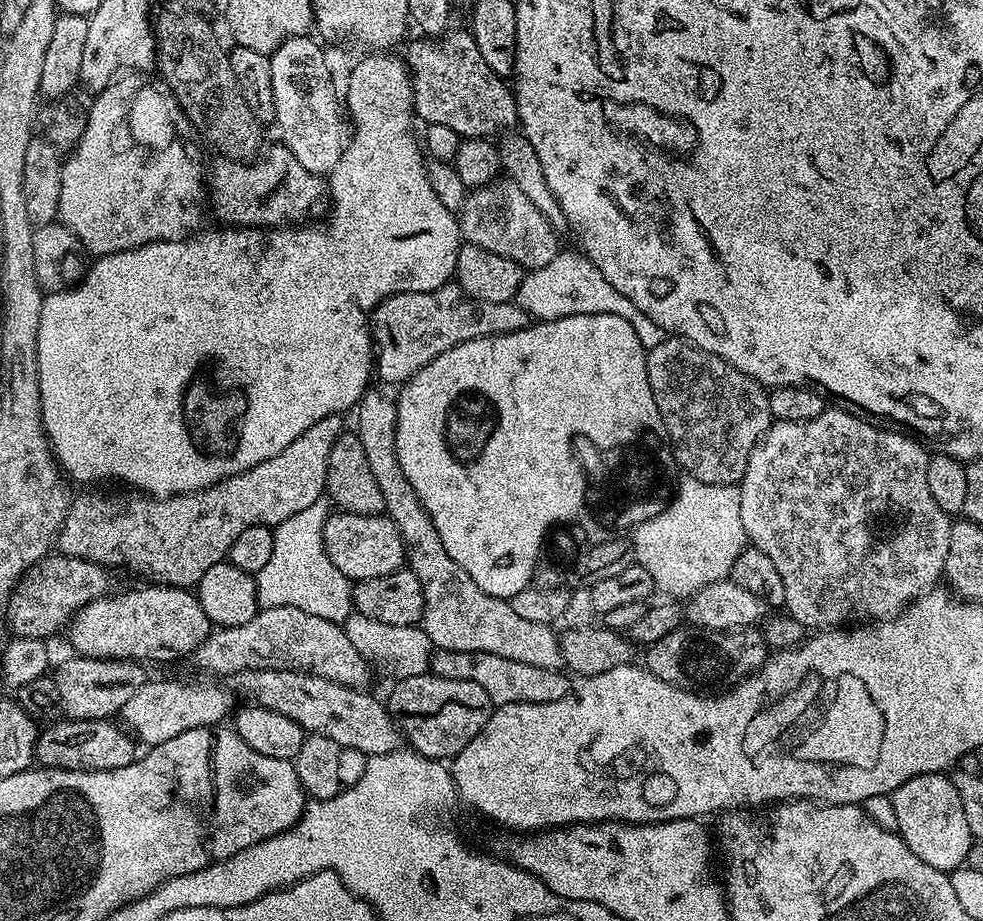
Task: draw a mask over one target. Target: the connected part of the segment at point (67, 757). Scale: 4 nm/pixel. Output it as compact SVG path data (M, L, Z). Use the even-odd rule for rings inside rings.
M61 718L49 723L36 737L37 765L66 770L118 770L138 759L138 744L119 723L106 720L70 720Z

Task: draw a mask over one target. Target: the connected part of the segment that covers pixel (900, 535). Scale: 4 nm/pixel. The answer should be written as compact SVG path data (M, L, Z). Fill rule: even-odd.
M828 406L822 414L818 414L818 418L810 418L810 422L775 421L768 427L767 434L760 439L760 444L750 454L746 462L746 474L738 485L744 533L748 535L751 547L762 550L762 554L768 555L774 561L778 574L782 574L782 586L786 586L784 608L787 615L802 622L804 629L836 630L841 626L856 626L861 622L890 620L915 602L918 597L923 596L925 592L931 592L941 583L946 554L950 550L950 530L953 521L949 513L944 512L942 506L938 506L938 502L934 502L934 494L930 494L930 485L926 482L929 453L924 452L923 446L920 445L923 443L919 439L903 434L908 435L903 431L881 426L857 413Z

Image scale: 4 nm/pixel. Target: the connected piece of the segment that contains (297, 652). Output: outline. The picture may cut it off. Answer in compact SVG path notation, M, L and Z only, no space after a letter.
M274 606L261 608L250 622L242 626L216 628L196 647L190 656L191 662L197 664L204 672L213 672L216 676L227 678L242 670L290 670L291 672L309 672L312 676L321 676L344 684L347 688L363 689L368 680L369 661L354 648L344 633L341 625L330 622L326 618L318 618L318 614L306 614L306 610L298 610L294 606Z

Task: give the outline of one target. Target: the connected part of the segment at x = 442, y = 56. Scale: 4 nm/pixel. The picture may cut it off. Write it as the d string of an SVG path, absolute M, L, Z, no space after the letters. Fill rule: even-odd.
M448 30L439 38L419 38L408 48L406 63L412 74L412 91L414 93L414 112L424 119L425 125L437 124L450 126L450 130L458 130L461 138L482 136L495 137L517 123L516 97L513 89L506 85L505 77L490 70L482 54L478 51L478 42L474 42L471 31L453 32Z

